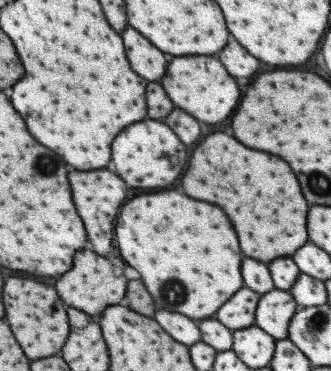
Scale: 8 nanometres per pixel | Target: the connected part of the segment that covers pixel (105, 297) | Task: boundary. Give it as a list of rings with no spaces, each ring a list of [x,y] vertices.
[[[78,251],[74,255],[74,265],[70,271],[66,271],[64,275],[58,277],[56,281],[56,291],[58,291],[58,297],[74,307],[74,309],[80,309],[88,315],[98,315],[104,307],[108,305],[116,305],[124,291],[126,291],[126,279],[122,275],[114,275],[114,265],[112,261],[108,261],[106,257],[100,257],[92,251]]]

